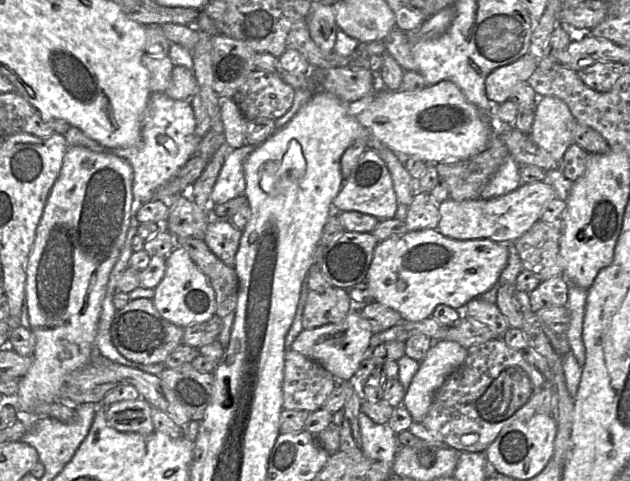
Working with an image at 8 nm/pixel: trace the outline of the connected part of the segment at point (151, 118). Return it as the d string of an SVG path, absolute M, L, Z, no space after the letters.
M153 93L147 103L141 124L140 142L128 148L109 149L87 137L80 129L70 127L64 138L68 146L83 146L97 153L110 153L125 159L134 172L133 199L135 208L153 200L155 191L172 179L196 153L201 140L195 134L196 122L188 100L174 100L165 93Z

